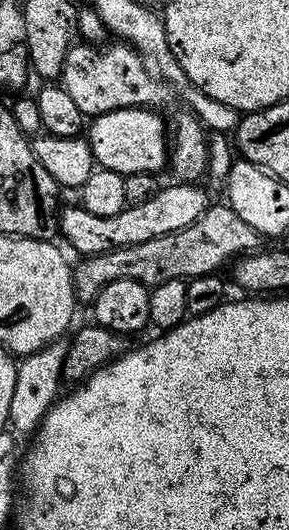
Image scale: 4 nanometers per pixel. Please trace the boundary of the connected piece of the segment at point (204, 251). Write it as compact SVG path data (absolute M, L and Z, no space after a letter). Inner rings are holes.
M212 203L197 222L173 234L161 234L161 238L149 238L149 242L137 242L137 246L121 246L105 254L80 259L73 268L75 294L80 301L94 301L95 295L114 280L136 280L154 286L170 280L192 280L198 276L209 276L220 271L223 263L260 247L261 237L249 226L249 222L237 218L230 204Z

